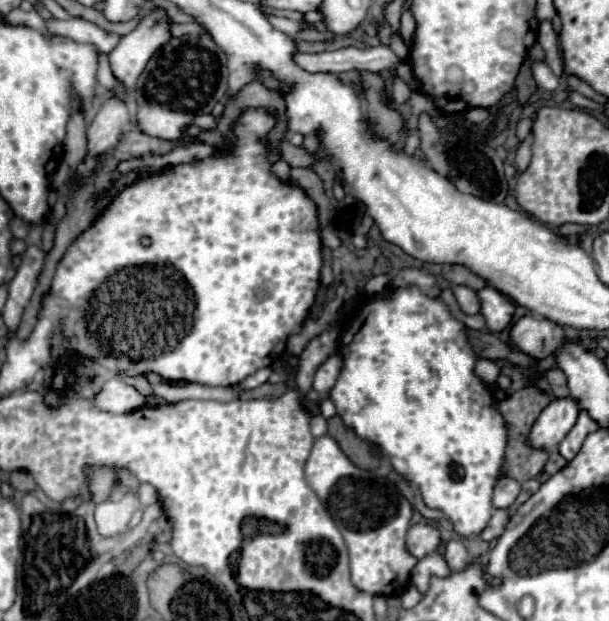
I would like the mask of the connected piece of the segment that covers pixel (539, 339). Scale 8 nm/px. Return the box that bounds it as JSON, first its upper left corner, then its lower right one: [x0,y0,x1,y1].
[511,314,565,360]

